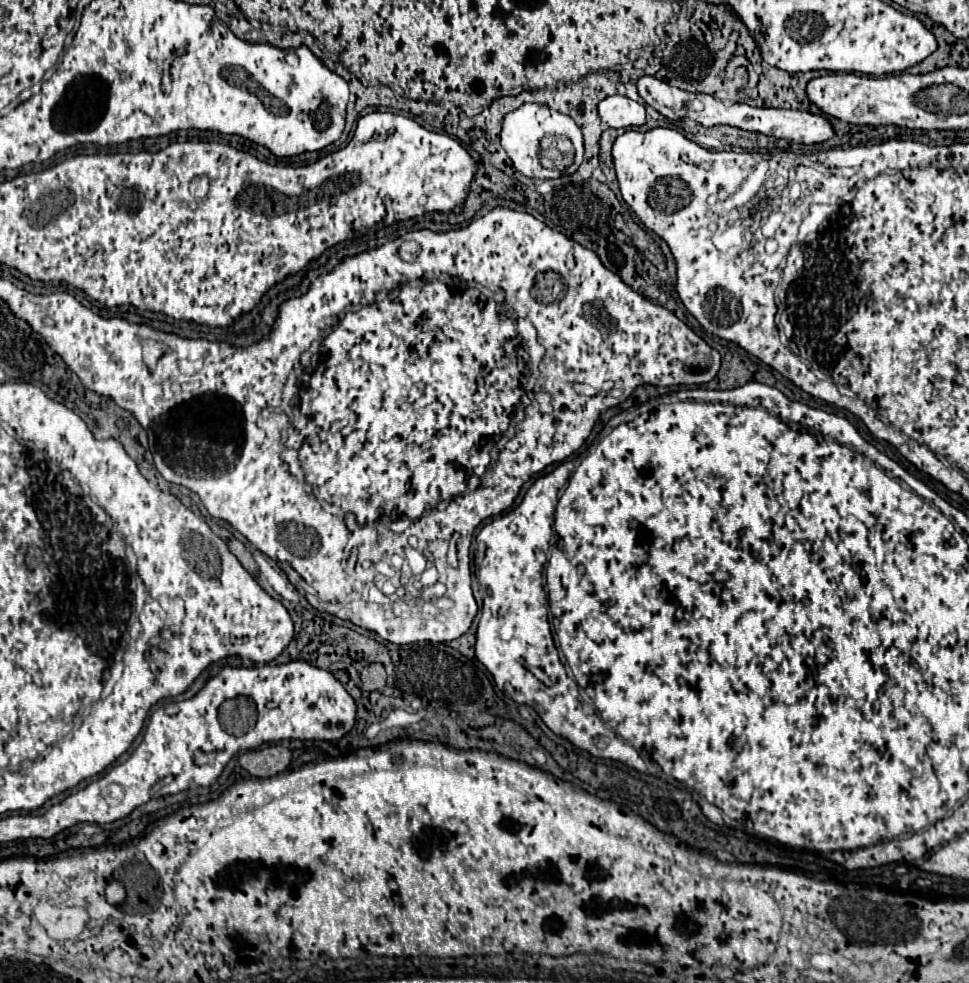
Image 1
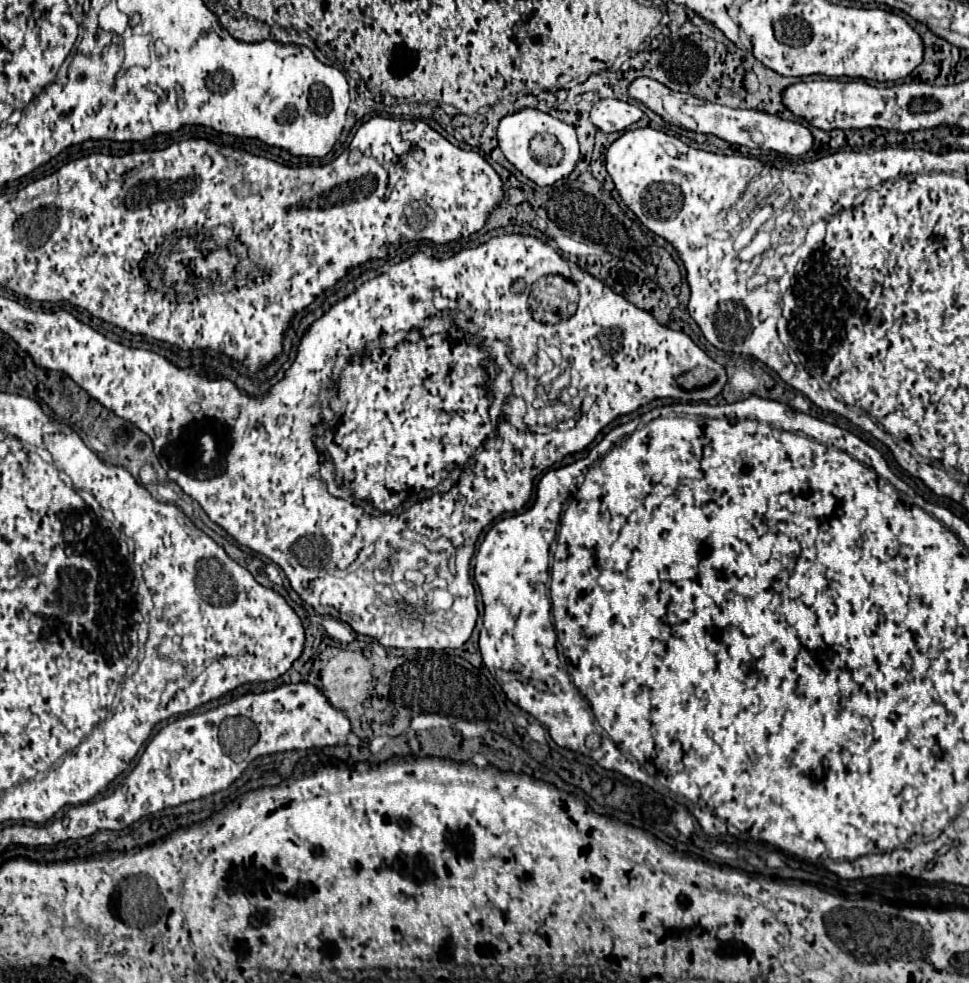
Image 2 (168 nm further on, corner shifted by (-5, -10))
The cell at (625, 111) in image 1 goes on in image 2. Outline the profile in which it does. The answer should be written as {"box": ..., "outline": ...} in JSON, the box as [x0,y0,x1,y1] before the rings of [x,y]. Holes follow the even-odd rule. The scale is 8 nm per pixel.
{"box":[591,98,643,132],"outline":[[[605,98],[599,100],[591,110],[591,122],[603,132],[623,132],[643,116],[637,104]]]}

